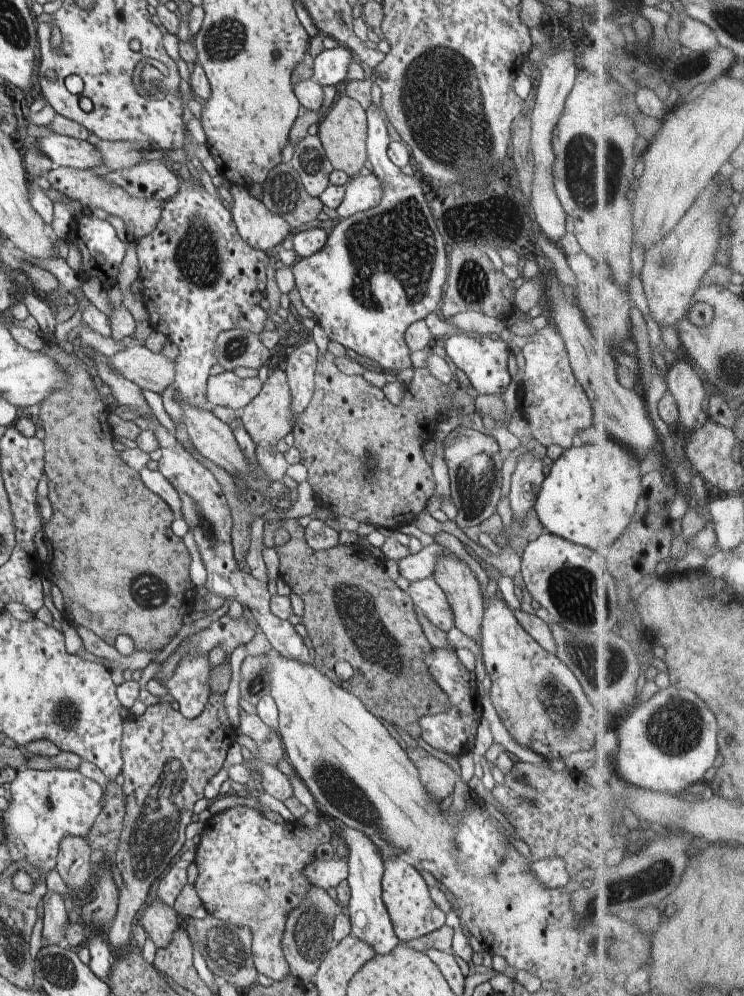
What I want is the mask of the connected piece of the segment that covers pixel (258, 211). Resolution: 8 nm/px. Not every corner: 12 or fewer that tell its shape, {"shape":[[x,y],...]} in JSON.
{"shape":[[231,185],[238,234],[273,255],[291,226],[246,187]]}

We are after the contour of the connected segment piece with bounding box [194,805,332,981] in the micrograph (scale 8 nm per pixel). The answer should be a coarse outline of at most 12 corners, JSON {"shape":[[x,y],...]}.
{"shape":[[238,805],[212,815],[195,889],[252,930],[258,974],[291,974],[286,920],[330,842]]}

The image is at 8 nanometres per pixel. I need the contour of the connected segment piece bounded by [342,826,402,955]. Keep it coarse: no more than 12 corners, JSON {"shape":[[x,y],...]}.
{"shape":[[346,826],[351,934],[376,955],[402,941],[382,900],[383,854]]}

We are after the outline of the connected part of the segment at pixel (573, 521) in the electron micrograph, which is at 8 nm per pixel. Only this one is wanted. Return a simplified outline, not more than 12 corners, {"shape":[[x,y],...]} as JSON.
{"shape":[[595,434],[563,450],[535,510],[608,552],[637,516],[643,459]]}

